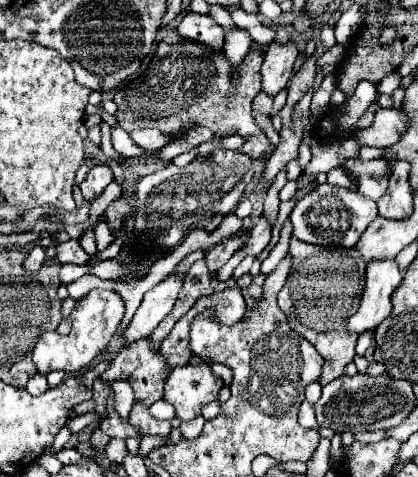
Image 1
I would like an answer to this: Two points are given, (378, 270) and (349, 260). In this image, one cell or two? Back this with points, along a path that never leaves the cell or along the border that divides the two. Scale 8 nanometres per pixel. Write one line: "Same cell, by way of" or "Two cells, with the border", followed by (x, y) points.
Two cells, with the border (358, 336), (346, 328), (346, 322), (348, 322), (351, 315), (357, 312), (360, 305), (362, 294), (365, 290), (368, 262)

